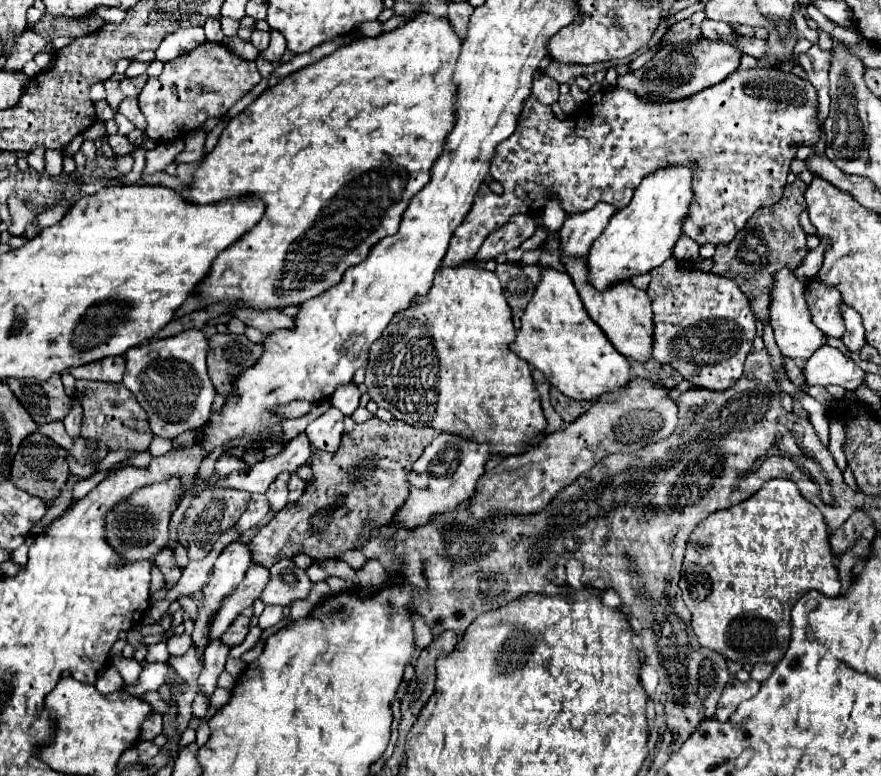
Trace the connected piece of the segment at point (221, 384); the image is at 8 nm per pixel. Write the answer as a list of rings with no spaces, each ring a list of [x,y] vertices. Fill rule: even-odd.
[[[215,333],[209,339],[207,353],[207,369],[215,389],[227,397],[231,391],[231,379],[243,371],[243,367],[251,367],[255,359],[259,359],[261,347],[251,343],[245,335],[233,333]]]

